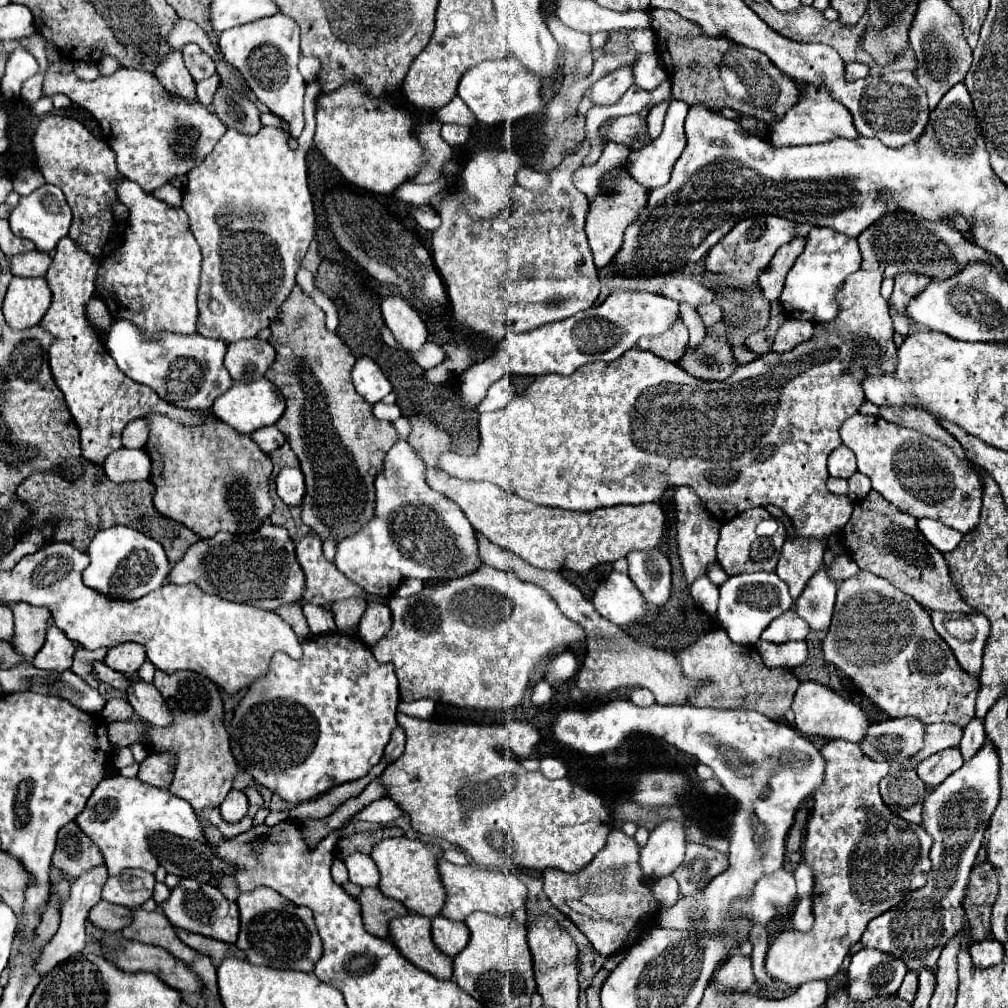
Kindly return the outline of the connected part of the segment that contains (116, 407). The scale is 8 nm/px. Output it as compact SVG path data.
M69 236L61 238L57 244L57 254L53 256L45 276L53 292L53 302L41 320L41 328L53 336L53 344L49 348L53 380L65 394L67 406L81 430L81 452L91 462L103 462L107 454L121 448L121 432L129 422L145 416L147 412L165 414L165 404L169 404L153 394L151 388L141 386L121 374L105 348L103 334L91 326L85 306L95 292L97 270L97 258L93 258L87 250L81 250L81 246L77 246L77 242L73 242Z

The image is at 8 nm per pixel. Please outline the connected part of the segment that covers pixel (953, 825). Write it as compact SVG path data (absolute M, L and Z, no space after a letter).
M987 738L977 754L961 766L961 770L953 772L949 778L945 778L945 782L941 782L941 786L925 796L923 828L935 840L929 854L933 866L927 884L867 924L867 930L861 936L865 948L877 948L897 956L913 972L919 972L923 966L937 968L943 946L957 930L965 926L961 902L965 898L969 872L981 848L989 818L999 802L999 766L1001 762L997 748Z

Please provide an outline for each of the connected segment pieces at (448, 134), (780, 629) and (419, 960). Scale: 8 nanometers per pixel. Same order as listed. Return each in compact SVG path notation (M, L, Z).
M443 124L441 128L441 136L449 146L459 146L465 144L469 138L469 128L467 126L459 126L459 124Z
M787 610L781 618L775 618L761 634L761 640L783 644L791 640L805 640L809 634L809 624L797 616L795 610Z
M407 914L403 918L393 918L393 922L389 922L389 936L409 962L437 978L451 980L451 958L441 954L433 944L431 920L427 916Z

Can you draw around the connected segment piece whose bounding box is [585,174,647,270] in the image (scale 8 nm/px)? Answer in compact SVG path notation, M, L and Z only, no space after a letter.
M625 174L619 180L619 184L613 192L609 192L609 194L599 192L599 196L591 202L585 232L589 238L589 246L593 250L593 260L595 260L597 270L607 268L607 264L613 260L617 250L621 250L625 230L627 230L627 226L631 226L637 220L637 214L641 214L641 210L645 208L645 202L647 202L647 192L629 174Z

